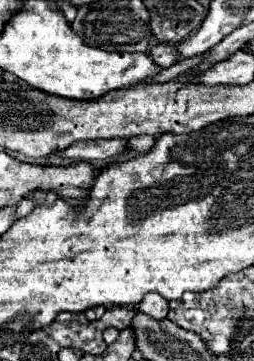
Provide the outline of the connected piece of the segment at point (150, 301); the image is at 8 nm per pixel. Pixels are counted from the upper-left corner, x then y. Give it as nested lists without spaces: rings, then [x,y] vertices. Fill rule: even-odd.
[[[147,294],[139,304],[139,312],[151,318],[165,318],[169,312],[169,302],[159,294]]]

